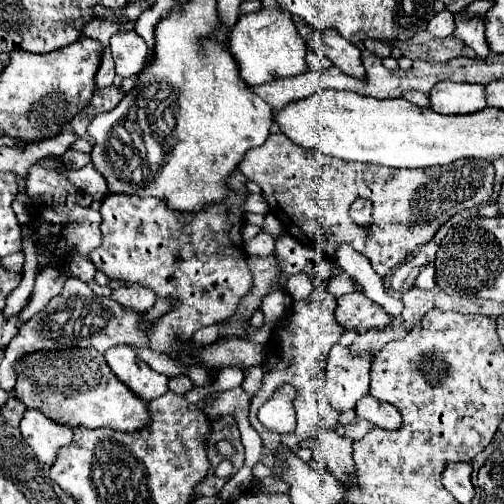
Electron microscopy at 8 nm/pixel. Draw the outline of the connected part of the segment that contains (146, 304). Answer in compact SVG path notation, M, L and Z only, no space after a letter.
M119 287L111 293L111 299L117 301L127 311L147 311L153 307L155 299L151 291L141 291L141 287Z

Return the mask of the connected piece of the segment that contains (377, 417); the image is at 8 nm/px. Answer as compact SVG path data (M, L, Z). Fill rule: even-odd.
M365 395L363 399L359 399L355 411L359 417L371 421L375 427L381 427L381 429L399 429L401 427L399 411L393 405L373 399L371 395Z

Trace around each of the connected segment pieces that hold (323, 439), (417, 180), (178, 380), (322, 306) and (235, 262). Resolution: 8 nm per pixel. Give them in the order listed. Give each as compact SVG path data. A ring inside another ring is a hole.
M323 431L321 435L315 437L315 441L319 443L317 447L313 447L317 459L325 461L327 465L327 471L333 473L341 483L345 485L355 485L351 481L351 475L353 475L353 441L347 439L347 437L341 437L337 435L335 431Z
M273 133L269 139L249 151L239 167L239 171L249 179L261 185L263 197L269 203L269 211L281 221L285 217L283 229L297 239L299 243L315 249L323 249L325 257L333 257L337 247L347 243L361 255L365 255L371 261L371 267L377 275L387 275L395 267L399 267L409 253L419 249L423 243L431 241L437 229L449 221L457 211L481 207L491 201L493 195L493 177L495 169L485 159L459 159L443 167L429 167L429 169L391 169L391 167L377 167L369 163L355 163L355 161L343 161L333 159L309 149L301 149L295 143L289 143L285 135ZM357 197L367 197L373 203L373 219L369 225L357 225L353 219L349 219L349 205Z
M175 375L175 377L169 377L169 389L171 389L173 393L183 395L183 393L187 393L191 387L193 387L193 383L191 383L191 379L189 379L187 375Z
M319 285L319 287L313 289L313 295L309 299L293 305L291 317L287 315L275 329L273 341L277 343L281 355L276 355L273 353L273 349L269 349L269 353L267 353L269 359L265 359L265 363L263 363L263 371L265 371L263 385L261 385L259 393L251 399L251 405L249 405L249 421L251 421L253 429L261 435L263 447L265 447L261 451L261 463L271 469L271 477L277 477L281 473L281 469L285 467L279 449L297 451L301 441L313 439L321 429L335 429L337 427L339 411L333 411L333 407L329 407L329 403L325 403L325 393L323 393L325 357L343 333L343 327L335 321L333 311L335 311L335 297L327 293L325 285ZM285 383L289 383L297 389L297 395L293 399L293 407L295 407L295 413L297 413L297 429L289 435L279 435L279 433L267 431L257 421L257 411Z
M229 191L227 201L221 205L207 207L197 215L177 215L175 211L165 209L165 203L161 203L161 199L137 195L107 195L103 199L99 209L103 215L103 243L99 249L91 251L91 263L109 279L119 279L125 285L139 283L155 291L159 299L163 297L175 301L175 307L161 315L149 331L149 347L153 351L169 359L177 359L179 349L191 341L197 329L225 321L237 309L239 299L249 293L253 277L249 275L241 241L241 227L245 225L245 217L241 211L243 201L245 195L235 195L233 191Z

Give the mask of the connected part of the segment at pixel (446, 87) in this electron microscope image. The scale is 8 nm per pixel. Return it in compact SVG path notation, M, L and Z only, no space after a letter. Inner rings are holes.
M437 83L431 91L433 111L443 115L465 115L487 107L485 87L473 83Z

